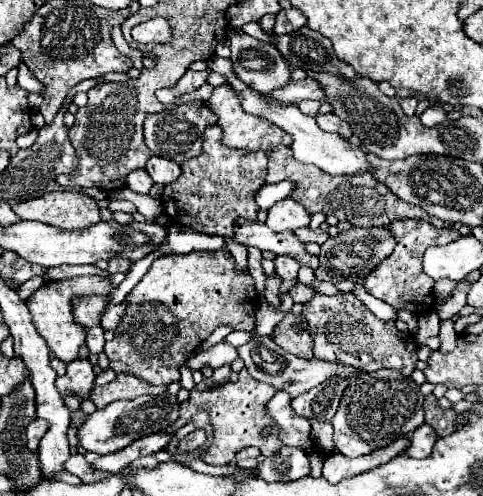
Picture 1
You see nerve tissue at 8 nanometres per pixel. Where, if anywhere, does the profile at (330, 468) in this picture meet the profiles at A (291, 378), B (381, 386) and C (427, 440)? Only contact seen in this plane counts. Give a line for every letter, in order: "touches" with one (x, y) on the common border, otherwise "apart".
A: apart
B: touches (371, 451)
C: touches (409, 444)

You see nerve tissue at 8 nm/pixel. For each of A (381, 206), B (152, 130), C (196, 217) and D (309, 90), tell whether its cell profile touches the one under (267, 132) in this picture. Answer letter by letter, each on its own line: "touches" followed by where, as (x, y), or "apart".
A: touches (279, 145)
B: touches (211, 111)
C: touches (236, 148)
D: apart

